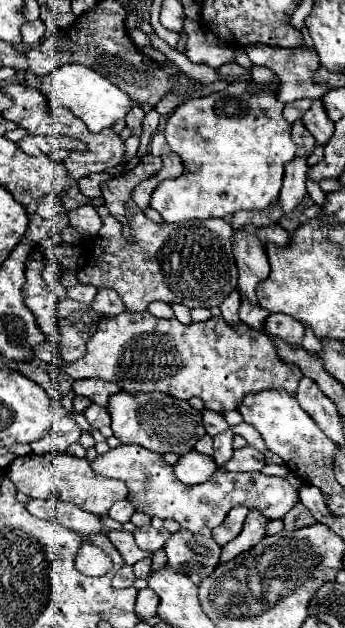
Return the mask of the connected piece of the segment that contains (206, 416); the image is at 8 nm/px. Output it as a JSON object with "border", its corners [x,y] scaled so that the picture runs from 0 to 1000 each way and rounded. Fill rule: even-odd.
{"border":[[[588,653],[588,678],[606,694],[629,694],[635,688],[664,682],[652,666],[635,656],[612,656],[612,653]]]}

